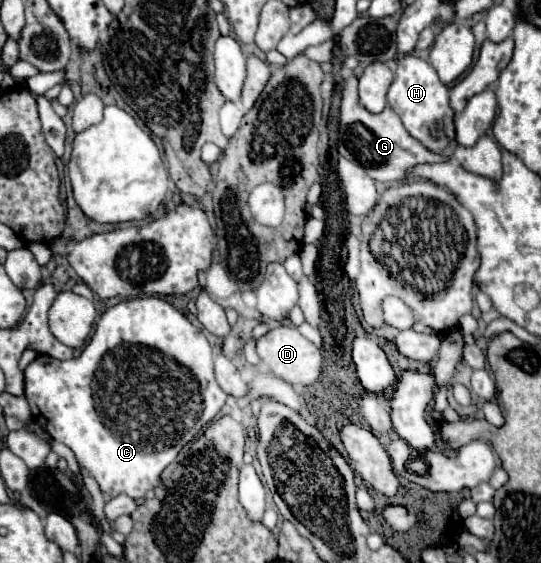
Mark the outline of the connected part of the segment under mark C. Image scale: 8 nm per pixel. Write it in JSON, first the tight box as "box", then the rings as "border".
{"box":[24,295,226,499],"border":[[[146,295],[146,297],[128,299],[128,301],[122,301],[122,303],[114,305],[114,307],[110,307],[100,317],[92,339],[88,341],[88,345],[84,347],[84,351],[78,357],[66,359],[66,361],[58,361],[58,359],[50,359],[48,355],[38,355],[24,371],[24,377],[26,377],[24,395],[26,395],[28,403],[30,403],[34,423],[38,423],[54,441],[62,441],[64,445],[68,445],[72,449],[72,453],[78,459],[78,465],[84,467],[90,473],[90,477],[96,479],[96,483],[98,483],[98,487],[100,487],[100,491],[104,495],[116,497],[116,495],[124,493],[124,495],[130,495],[132,499],[144,499],[146,491],[150,491],[150,489],[154,489],[154,487],[158,487],[162,483],[160,481],[162,471],[176,459],[180,449],[188,441],[192,441],[196,437],[196,433],[206,423],[210,423],[216,417],[216,413],[222,409],[222,405],[226,403],[226,393],[216,383],[212,367],[214,367],[212,349],[210,349],[210,343],[204,337],[204,333],[198,327],[194,327],[180,311],[176,311],[165,299],[157,295]]]}

